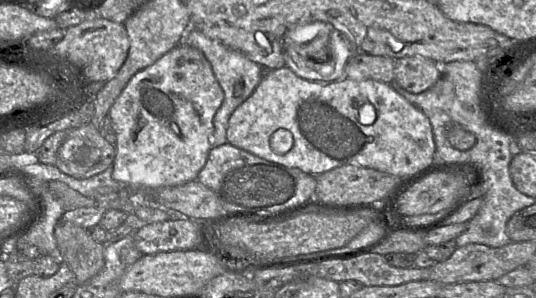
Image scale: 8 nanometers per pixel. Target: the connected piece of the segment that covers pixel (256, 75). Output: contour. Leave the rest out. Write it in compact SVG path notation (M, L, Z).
M197 29L190 32L186 42L181 43L187 43L203 52L207 60L210 62L215 77L224 91L224 100L214 116L214 131L212 135L212 147L223 145L228 142L227 128L231 114L259 85L264 76L264 69L261 65L251 60L243 53L233 50L225 44L207 37Z

